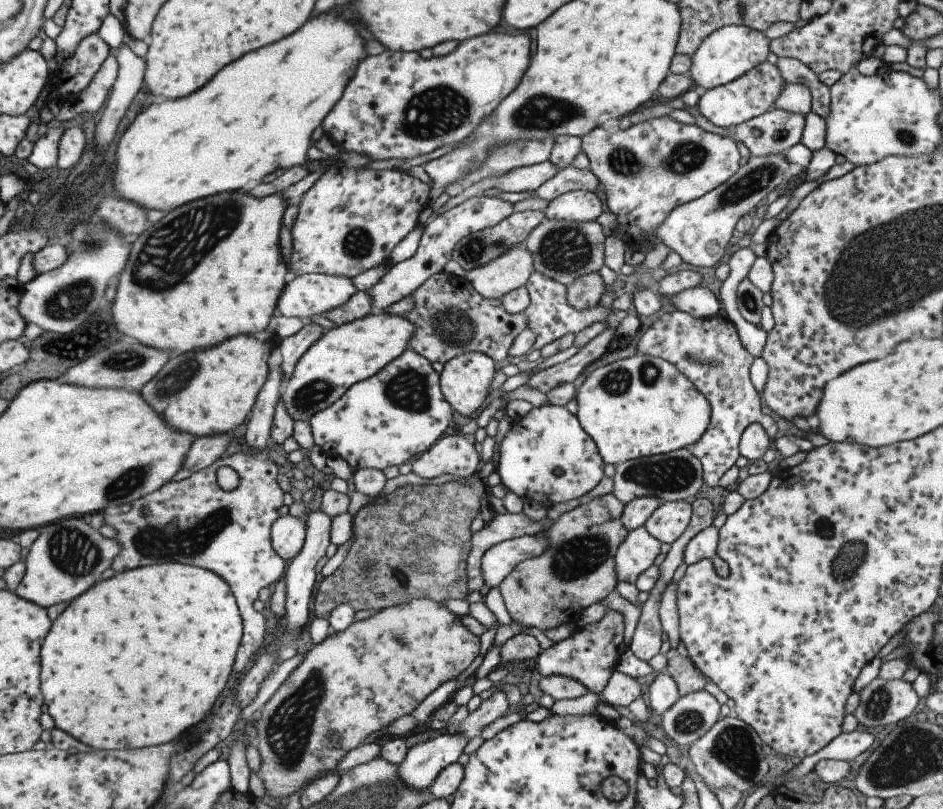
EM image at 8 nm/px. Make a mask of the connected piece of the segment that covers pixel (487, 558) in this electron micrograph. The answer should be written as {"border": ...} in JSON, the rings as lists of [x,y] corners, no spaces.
{"border":[[[538,534],[506,539],[491,545],[481,556],[481,574],[484,590],[495,588],[515,568],[517,563],[535,558],[545,552],[547,538]]]}

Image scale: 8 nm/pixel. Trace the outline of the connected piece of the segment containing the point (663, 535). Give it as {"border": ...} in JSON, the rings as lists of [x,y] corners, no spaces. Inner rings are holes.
{"border":[[[683,501],[661,503],[647,518],[643,526],[659,542],[672,543],[687,528],[691,516],[691,506]]]}

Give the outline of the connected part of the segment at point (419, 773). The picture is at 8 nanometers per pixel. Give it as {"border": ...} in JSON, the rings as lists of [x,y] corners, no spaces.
{"border":[[[441,731],[432,739],[413,745],[407,749],[403,760],[397,765],[399,780],[401,780],[403,784],[407,784],[407,788],[417,790],[417,792],[428,789],[431,782],[435,780],[435,777],[443,768],[456,762],[457,757],[463,752],[463,748],[469,740],[469,738],[459,736],[457,733],[450,734]]]}

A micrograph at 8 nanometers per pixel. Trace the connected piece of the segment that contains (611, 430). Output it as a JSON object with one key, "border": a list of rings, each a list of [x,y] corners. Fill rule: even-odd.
{"border":[[[637,353],[596,368],[581,382],[574,394],[579,426],[591,437],[604,464],[615,466],[625,461],[662,455],[695,444],[707,429],[710,407],[707,400],[678,369],[666,360]]]}

